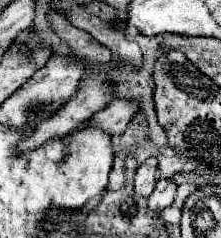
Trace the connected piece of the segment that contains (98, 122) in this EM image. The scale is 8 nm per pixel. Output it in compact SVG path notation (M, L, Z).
M112 100L106 108L102 108L90 120L86 120L84 128L98 128L98 130L106 132L108 136L122 134L134 112L136 112L136 102Z

